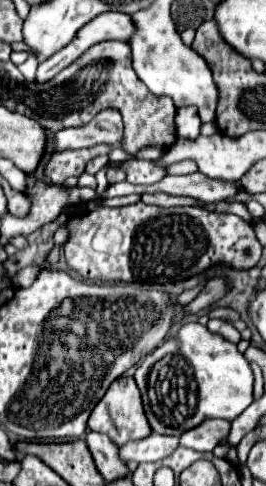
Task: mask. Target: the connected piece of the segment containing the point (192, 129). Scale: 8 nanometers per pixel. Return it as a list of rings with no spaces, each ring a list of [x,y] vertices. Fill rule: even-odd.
[[[193,105],[178,108],[175,117],[175,126],[177,135],[181,135],[181,137],[187,137],[187,139],[199,137],[201,121],[199,121],[197,108]]]

